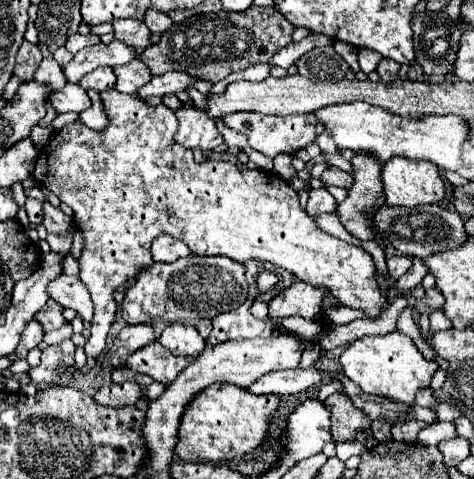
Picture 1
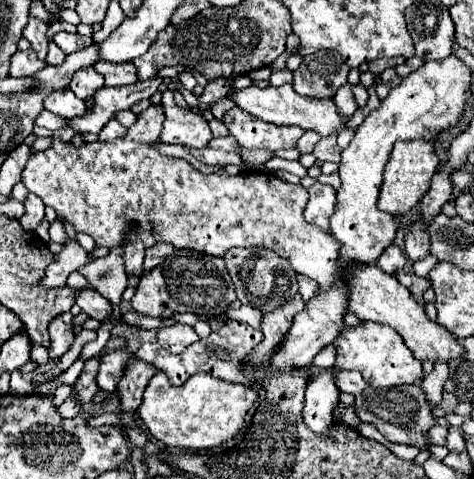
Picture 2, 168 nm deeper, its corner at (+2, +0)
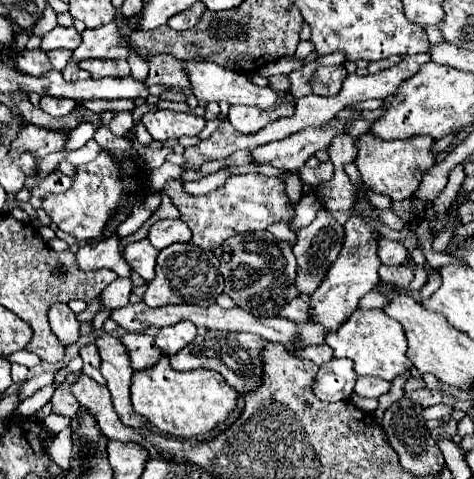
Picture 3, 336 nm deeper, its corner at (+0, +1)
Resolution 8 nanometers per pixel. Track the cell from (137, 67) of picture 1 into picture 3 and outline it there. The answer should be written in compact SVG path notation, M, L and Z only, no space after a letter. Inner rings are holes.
M84 59L78 63L80 69L88 71L92 79L102 79L102 77L124 77L130 73L130 65L126 59L110 61L110 59Z

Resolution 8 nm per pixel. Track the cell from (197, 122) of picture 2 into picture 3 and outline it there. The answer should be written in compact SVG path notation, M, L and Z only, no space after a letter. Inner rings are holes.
M170 109L148 111L142 115L140 123L146 127L146 131L156 141L178 139L182 135L198 135L206 125L204 117L196 117L196 115L180 113L180 111L170 111Z

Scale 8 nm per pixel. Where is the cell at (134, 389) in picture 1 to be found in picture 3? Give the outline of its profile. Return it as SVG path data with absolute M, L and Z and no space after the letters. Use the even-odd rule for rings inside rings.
M124 333L122 341L124 341L126 349L128 349L130 363L132 363L134 371L148 369L148 367L156 365L156 361L162 355L162 351L156 347L152 335L146 335L146 333Z

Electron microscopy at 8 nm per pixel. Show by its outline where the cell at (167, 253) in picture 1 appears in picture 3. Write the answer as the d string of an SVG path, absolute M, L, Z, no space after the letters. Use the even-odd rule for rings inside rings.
M142 239L142 241L136 241L136 243L128 243L124 247L124 259L128 261L128 265L140 277L144 277L146 283L152 281L152 277L154 277L156 255L158 255L158 251L152 247L152 243L148 239Z

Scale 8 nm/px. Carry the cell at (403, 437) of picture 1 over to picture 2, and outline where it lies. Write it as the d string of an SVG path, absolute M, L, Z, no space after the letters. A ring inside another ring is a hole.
M434 424L434 426L428 430L428 436L430 436L432 444L440 444L440 446L444 446L444 442L446 442L446 434L448 434L448 428L438 426L438 424Z

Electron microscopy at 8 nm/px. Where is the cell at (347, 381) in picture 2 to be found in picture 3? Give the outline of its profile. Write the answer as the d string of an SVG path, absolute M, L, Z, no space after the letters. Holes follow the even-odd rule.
M358 377L354 391L360 397L380 397L380 395L388 393L390 387L392 387L392 383L378 379L378 377Z

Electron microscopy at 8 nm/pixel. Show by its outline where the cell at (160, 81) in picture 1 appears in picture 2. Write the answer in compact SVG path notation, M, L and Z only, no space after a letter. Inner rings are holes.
M156 76L150 80L138 80L132 86L120 86L120 88L104 86L94 96L96 106L90 112L86 112L84 116L70 120L70 128L78 130L78 132L98 134L104 128L104 124L108 124L116 116L116 112L130 110L132 104L154 96L154 92L158 90L158 86L162 82L164 82L164 78Z

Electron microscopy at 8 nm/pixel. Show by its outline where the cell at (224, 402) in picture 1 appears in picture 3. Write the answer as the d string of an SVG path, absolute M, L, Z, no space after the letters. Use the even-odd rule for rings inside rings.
M162 355L160 361L142 371L134 371L130 397L134 411L144 415L150 425L160 429L162 433L174 437L200 437L212 431L218 423L222 423L234 409L238 393L220 377L216 371L208 369L192 369L192 371L176 371L168 363L168 355Z

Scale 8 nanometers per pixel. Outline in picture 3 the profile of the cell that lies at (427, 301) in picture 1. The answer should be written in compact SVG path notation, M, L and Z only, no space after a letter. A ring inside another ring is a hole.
M380 265L378 275L382 281L390 281L396 285L408 285L414 279L414 273L408 265Z

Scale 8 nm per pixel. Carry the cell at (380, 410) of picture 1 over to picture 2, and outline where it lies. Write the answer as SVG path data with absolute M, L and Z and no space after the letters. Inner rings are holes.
M418 384L414 386L398 386L390 390L374 390L366 388L360 396L354 398L356 414L362 422L376 426L376 430L390 442L400 444L416 444L418 448L426 448L430 440L426 438L426 430L434 424L432 412L428 412L428 404Z

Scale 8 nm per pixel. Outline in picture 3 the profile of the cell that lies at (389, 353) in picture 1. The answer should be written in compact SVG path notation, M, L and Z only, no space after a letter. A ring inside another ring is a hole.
M356 309L336 331L326 333L326 343L332 347L334 357L348 357L354 361L358 375L372 375L392 381L402 371L412 369L406 357L406 335L402 325L388 317L382 309Z

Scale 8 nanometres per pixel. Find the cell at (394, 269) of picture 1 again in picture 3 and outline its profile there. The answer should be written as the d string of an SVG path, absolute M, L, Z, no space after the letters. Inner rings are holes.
M380 237L378 239L378 257L384 265L400 265L406 261L406 247L400 241L390 241Z

